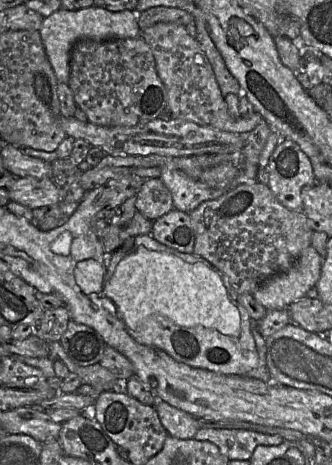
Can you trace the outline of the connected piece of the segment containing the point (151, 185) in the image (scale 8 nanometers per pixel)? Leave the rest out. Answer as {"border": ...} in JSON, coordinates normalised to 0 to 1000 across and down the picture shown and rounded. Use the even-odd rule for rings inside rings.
{"border":[[[446,383],[410,419],[413,454],[467,475],[524,449],[518,419],[482,383]]]}

